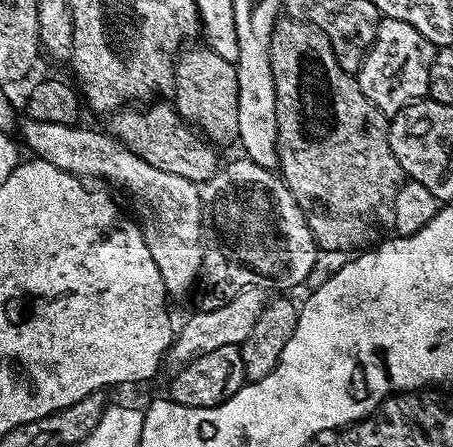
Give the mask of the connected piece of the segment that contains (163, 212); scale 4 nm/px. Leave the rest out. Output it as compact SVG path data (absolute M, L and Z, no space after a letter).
M26 120L21 123L20 131L22 130L22 138L21 141L24 143L26 141L26 146L31 151L29 152L33 157L35 158L43 158L48 164L56 164L56 168L60 168L64 172L68 172L69 174L75 174L77 178L83 179L83 180L89 180L89 178L103 178L106 182L111 182L114 186L119 186L120 189L126 190L126 194L128 197L130 197L130 202L132 205L134 205L134 211L132 211L133 217L136 219L139 226L142 227L142 238L146 243L148 244L148 252L152 252L152 260L156 260L156 268L160 268L160 280L164 280L164 288L166 289L167 295L174 296L174 294L186 294L189 292L190 289L194 286L194 281L199 281L200 275L202 274L202 256L204 253L204 207L202 204L202 192L199 186L199 183L193 182L192 180L184 180L184 176L176 176L173 172L164 172L161 168L156 168L153 164L148 164L148 160L140 160L140 156L136 156L136 152L132 152L128 147L124 145L122 141L119 140L119 138L113 138L112 135L109 134L109 132L103 132L102 134L98 130L85 130L84 127L82 127L82 124L75 124L72 126L65 126L64 124L48 124L47 122L41 122L40 120Z

